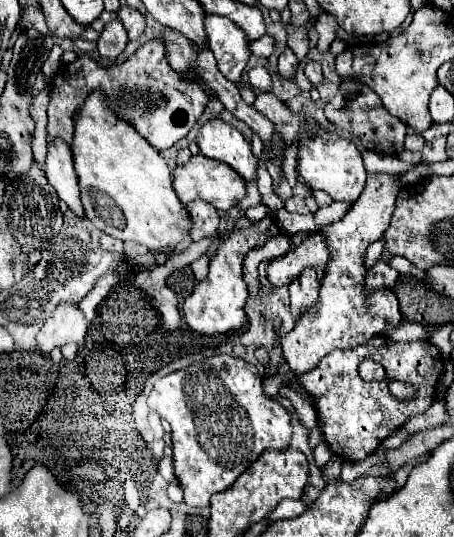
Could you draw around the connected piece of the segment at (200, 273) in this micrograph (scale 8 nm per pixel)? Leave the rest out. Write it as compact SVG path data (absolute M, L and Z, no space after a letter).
M202 254L198 260L194 260L194 262L190 264L190 268L192 268L192 272L194 272L194 276L196 276L198 280L202 280L202 278L206 276L206 272L208 272L208 262L210 262L210 256L208 256L208 254Z

